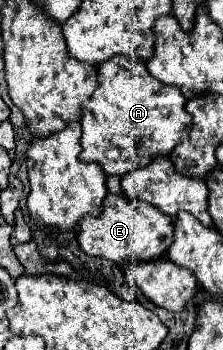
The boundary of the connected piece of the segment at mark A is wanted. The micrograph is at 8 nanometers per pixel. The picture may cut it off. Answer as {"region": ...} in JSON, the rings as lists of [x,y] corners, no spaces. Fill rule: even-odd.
{"region":[[[118,54],[98,64],[98,84],[80,120],[80,160],[98,164],[106,176],[122,178],[134,168],[148,166],[156,156],[170,156],[190,134],[190,114],[184,110],[182,92],[154,80],[144,62]]]}

